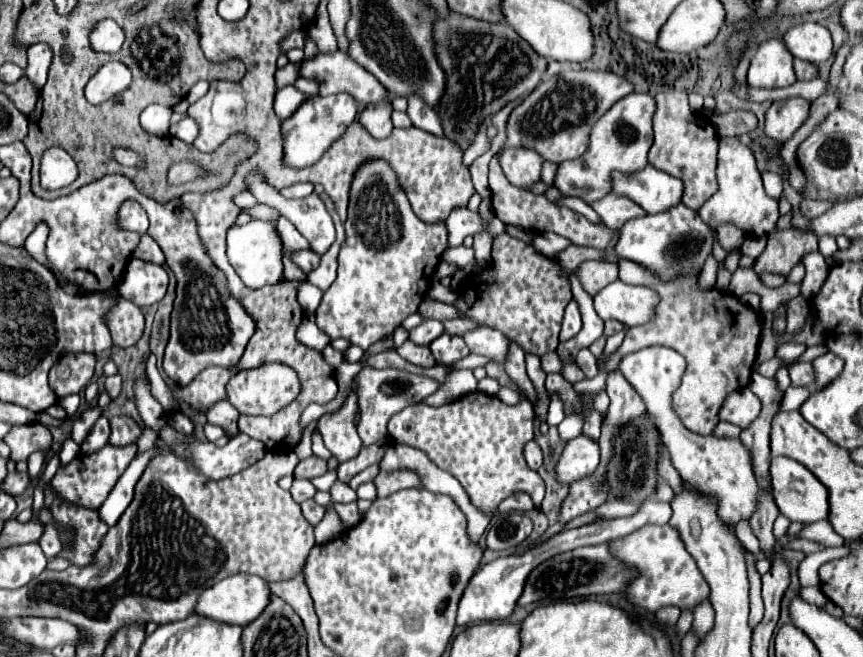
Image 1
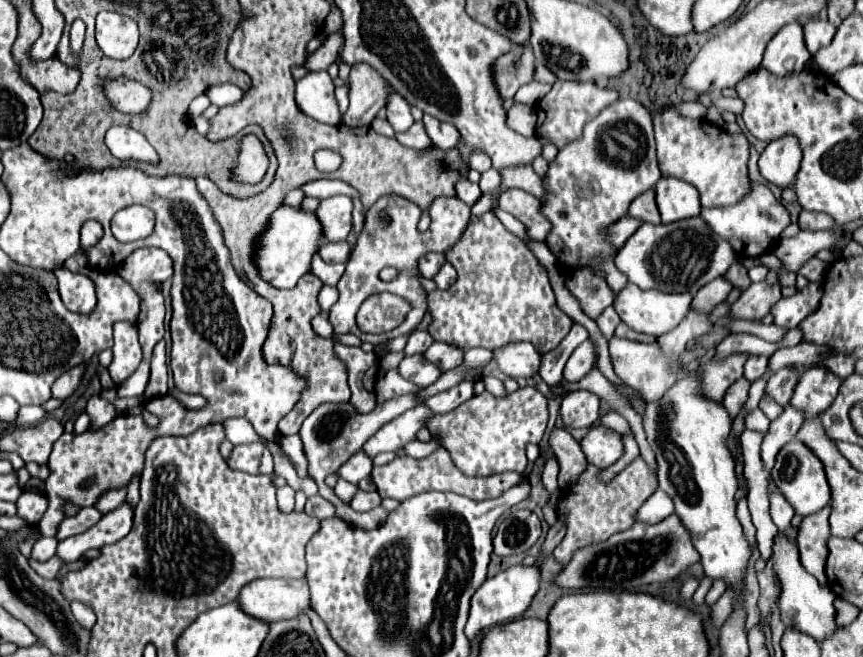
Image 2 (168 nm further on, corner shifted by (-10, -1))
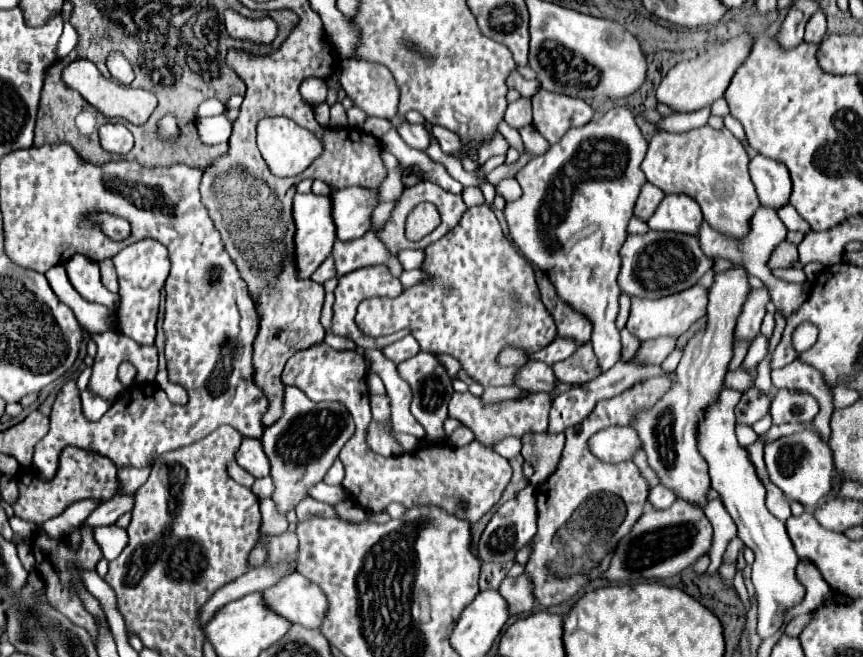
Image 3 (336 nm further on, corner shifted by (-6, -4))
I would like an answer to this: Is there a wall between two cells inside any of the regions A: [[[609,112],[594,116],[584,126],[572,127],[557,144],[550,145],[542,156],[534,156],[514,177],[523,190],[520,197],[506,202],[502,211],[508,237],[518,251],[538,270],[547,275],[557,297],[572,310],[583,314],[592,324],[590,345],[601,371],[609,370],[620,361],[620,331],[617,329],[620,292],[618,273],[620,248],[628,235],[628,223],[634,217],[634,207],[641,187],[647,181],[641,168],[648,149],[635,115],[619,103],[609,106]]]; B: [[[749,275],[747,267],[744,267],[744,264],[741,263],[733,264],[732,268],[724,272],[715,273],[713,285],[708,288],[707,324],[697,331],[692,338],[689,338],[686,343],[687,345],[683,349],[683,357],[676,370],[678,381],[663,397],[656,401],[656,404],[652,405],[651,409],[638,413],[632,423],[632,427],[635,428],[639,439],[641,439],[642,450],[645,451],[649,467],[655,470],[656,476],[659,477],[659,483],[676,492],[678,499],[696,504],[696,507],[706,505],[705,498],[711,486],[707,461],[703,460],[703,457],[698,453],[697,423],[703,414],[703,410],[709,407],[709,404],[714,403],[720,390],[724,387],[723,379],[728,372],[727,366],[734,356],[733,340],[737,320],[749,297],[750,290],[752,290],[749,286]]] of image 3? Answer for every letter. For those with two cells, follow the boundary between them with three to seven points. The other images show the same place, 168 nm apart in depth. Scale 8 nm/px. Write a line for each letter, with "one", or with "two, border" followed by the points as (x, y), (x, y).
A: one
B: one

